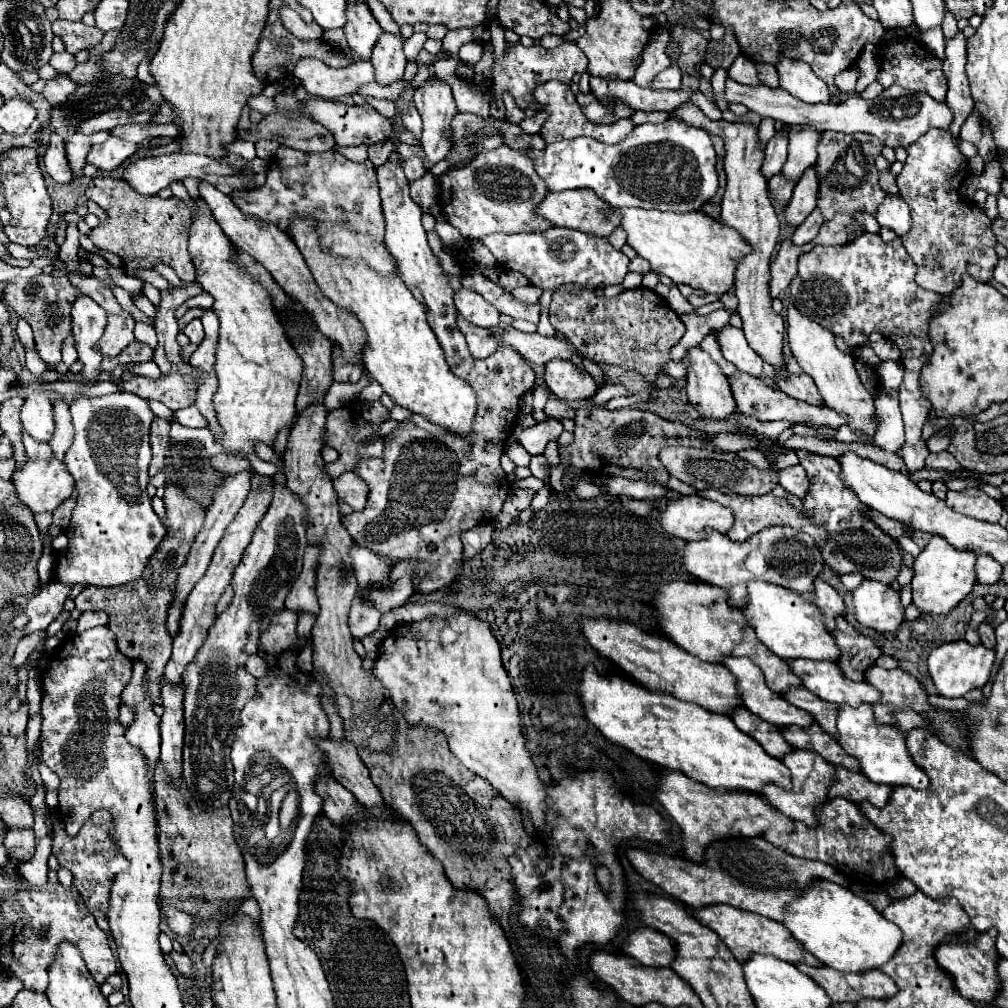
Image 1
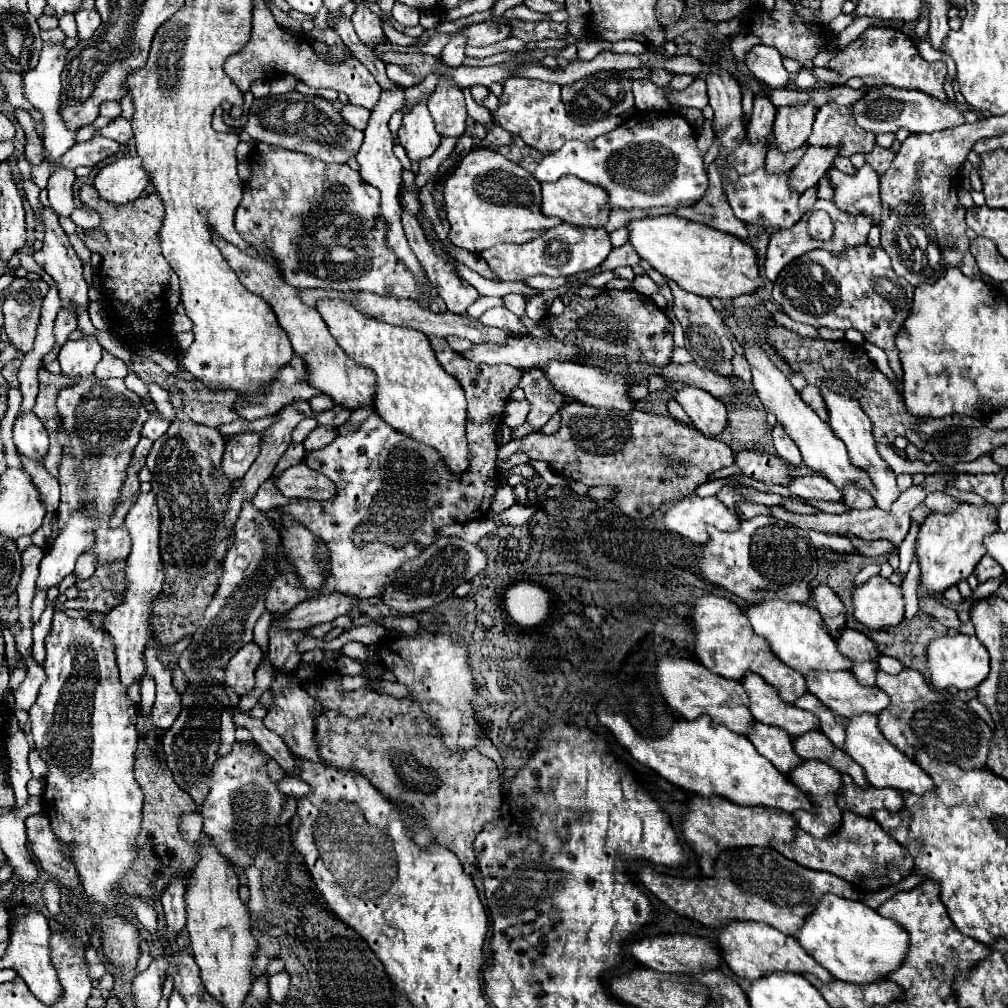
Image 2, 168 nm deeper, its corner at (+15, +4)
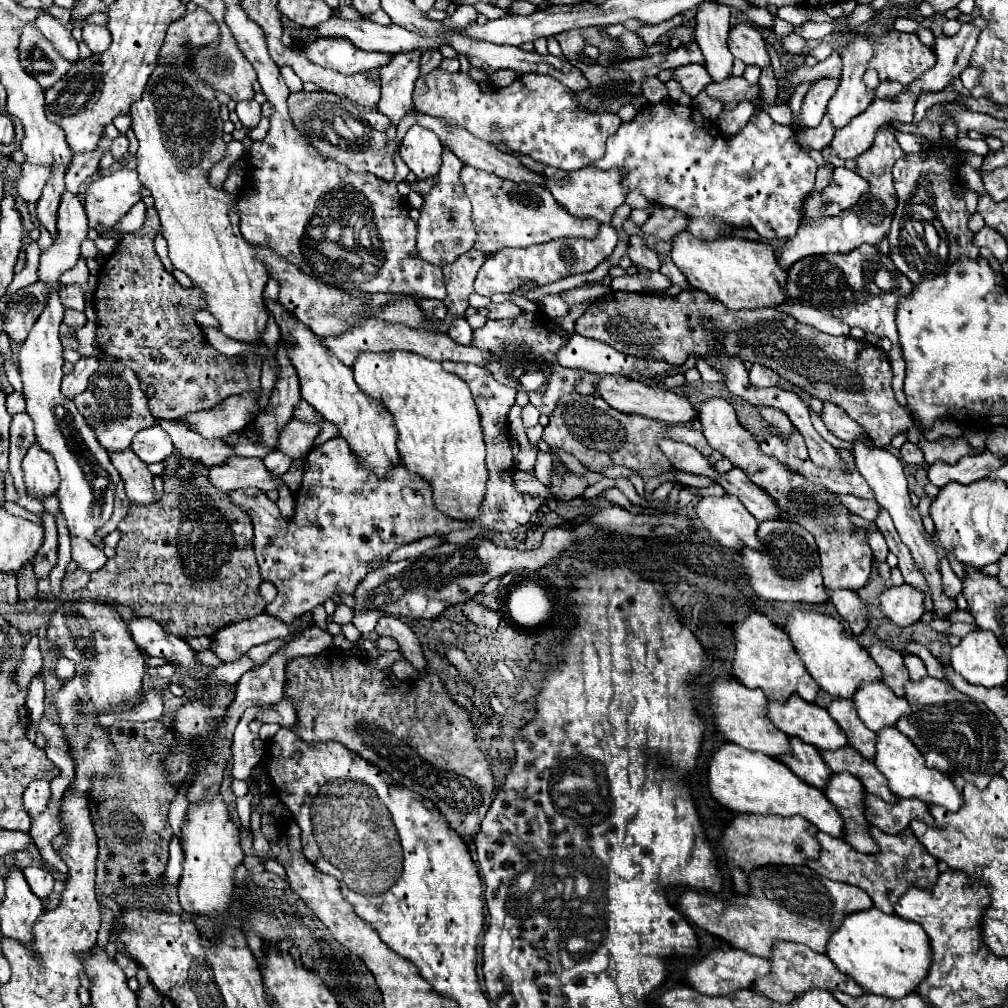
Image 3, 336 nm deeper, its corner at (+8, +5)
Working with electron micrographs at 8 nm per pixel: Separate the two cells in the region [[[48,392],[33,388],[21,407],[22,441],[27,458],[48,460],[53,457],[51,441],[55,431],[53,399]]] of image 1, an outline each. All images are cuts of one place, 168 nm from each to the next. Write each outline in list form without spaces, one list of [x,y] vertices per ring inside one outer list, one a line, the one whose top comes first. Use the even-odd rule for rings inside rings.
[[[33,388],[21,407],[23,432],[40,442],[51,441],[55,431],[53,399],[46,396],[50,396],[48,392]]]
[[[22,432],[22,441],[27,453],[27,458],[48,460],[49,457],[53,457],[53,451],[52,448],[50,448],[49,442],[35,441],[25,432]]]

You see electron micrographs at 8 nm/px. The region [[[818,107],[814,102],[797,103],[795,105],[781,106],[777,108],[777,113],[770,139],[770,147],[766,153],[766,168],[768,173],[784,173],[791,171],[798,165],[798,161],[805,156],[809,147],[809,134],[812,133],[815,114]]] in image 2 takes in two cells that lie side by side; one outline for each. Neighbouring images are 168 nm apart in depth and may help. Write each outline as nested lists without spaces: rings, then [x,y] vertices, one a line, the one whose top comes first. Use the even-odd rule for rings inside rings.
[[[814,102],[781,106],[777,113],[770,139],[771,147],[783,153],[802,148],[812,133],[815,114],[818,107]]]
[[[806,142],[802,148],[783,153],[774,147],[769,147],[766,153],[766,168],[768,173],[784,173],[791,171],[798,165],[798,161],[805,156],[810,143]]]

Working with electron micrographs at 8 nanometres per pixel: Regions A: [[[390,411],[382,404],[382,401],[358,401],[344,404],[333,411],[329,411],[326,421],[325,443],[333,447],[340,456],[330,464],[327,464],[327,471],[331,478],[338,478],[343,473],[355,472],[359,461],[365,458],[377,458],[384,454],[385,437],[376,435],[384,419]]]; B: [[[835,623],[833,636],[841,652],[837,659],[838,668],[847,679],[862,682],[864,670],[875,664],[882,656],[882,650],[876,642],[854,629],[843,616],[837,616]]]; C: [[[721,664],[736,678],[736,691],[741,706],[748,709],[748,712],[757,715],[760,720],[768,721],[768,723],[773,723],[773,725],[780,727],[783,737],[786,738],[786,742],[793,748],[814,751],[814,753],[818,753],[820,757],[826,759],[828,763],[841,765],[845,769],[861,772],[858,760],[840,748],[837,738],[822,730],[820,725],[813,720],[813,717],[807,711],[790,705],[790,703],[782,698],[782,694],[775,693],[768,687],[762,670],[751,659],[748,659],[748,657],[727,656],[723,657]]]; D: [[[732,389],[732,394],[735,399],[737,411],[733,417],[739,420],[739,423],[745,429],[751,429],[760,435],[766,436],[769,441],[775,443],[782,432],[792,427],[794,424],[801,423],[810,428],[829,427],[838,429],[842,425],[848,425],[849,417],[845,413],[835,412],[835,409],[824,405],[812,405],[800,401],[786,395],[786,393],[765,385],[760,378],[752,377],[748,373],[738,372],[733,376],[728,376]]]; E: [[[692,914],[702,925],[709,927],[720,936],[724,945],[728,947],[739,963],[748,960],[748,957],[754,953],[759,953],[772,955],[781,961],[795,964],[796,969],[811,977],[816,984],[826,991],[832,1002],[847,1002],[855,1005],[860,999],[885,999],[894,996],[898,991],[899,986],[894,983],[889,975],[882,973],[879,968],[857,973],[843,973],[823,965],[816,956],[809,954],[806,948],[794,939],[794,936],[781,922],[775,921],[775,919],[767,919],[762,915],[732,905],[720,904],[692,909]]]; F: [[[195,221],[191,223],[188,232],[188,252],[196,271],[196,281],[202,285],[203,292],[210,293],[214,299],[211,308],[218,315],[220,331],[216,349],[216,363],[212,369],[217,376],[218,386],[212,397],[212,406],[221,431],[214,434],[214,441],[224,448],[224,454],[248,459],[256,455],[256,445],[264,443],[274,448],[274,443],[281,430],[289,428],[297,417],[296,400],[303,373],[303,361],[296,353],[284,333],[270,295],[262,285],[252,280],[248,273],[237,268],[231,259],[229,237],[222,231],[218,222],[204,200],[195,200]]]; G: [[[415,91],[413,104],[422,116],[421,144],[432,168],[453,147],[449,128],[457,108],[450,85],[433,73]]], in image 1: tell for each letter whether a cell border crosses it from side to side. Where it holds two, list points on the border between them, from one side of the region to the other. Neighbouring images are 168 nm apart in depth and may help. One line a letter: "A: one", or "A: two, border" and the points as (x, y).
A: one
B: one
C: two, border (813, 721), (806, 727), (789, 724), (781, 728)
D: two, border (737, 411), (744, 412), (760, 420), (772, 421), (783, 419), (793, 424)
E: two, border (795, 964), (797, 962), (804, 962), (816, 966), (823, 965)
F: one
G: one

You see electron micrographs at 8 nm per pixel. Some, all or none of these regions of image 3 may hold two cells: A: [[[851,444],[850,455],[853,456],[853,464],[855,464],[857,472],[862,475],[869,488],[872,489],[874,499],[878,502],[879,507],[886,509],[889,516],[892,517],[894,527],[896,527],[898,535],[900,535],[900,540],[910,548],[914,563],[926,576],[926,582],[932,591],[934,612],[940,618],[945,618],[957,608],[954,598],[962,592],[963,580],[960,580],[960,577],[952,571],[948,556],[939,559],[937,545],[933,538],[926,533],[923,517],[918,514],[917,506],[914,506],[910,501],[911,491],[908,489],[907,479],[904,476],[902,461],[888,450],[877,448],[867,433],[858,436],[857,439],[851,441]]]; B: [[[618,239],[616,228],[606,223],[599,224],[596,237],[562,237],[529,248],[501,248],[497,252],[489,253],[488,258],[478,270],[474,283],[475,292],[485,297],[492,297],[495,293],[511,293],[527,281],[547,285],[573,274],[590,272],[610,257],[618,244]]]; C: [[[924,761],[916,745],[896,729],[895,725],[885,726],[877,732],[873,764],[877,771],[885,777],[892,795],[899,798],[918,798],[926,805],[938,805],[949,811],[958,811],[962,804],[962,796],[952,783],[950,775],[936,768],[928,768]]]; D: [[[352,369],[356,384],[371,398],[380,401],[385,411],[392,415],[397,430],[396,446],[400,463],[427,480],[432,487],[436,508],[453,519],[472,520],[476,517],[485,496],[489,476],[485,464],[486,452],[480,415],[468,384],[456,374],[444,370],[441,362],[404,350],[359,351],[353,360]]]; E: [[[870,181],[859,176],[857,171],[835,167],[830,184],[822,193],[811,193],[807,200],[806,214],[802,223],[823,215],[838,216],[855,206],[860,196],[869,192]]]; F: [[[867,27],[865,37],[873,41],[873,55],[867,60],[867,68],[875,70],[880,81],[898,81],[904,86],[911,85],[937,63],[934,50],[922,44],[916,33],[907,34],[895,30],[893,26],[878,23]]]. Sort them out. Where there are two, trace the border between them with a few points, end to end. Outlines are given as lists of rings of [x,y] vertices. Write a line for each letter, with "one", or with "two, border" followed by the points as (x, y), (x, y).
A: two, border (939, 559), (937, 568), (940, 572), (941, 588), (953, 599)
B: one
C: one
D: one
E: one
F: one

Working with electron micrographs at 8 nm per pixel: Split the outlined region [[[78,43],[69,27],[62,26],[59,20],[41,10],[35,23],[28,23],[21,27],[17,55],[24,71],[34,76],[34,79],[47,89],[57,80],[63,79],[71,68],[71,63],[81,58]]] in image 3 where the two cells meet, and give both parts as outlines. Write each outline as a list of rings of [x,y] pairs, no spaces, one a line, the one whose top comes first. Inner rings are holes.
[[[41,10],[38,19],[35,20],[35,25],[49,43],[52,43],[53,49],[56,49],[56,52],[69,63],[74,63],[81,58],[78,49],[79,42],[72,35],[71,29],[62,26],[51,14]]]
[[[35,23],[21,27],[17,55],[24,71],[34,76],[45,89],[63,79],[71,68],[71,63],[53,49],[52,43],[36,28]]]

